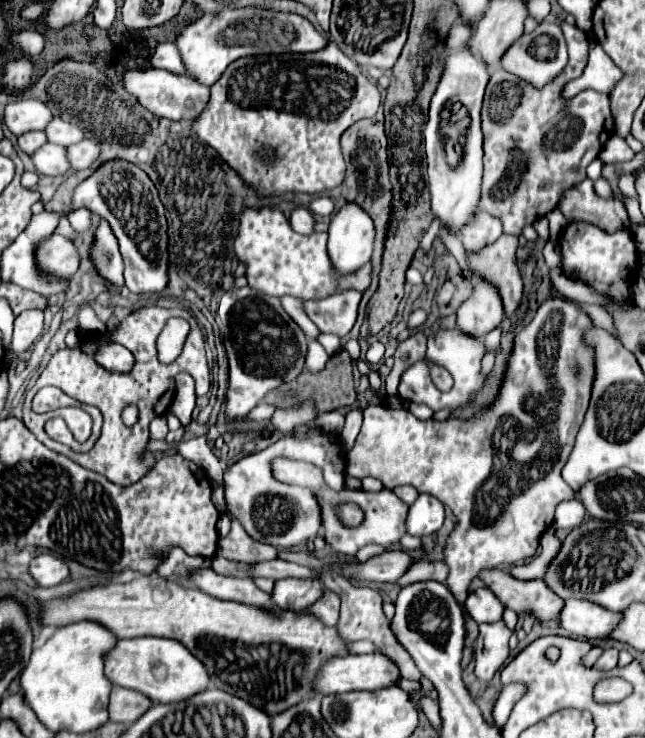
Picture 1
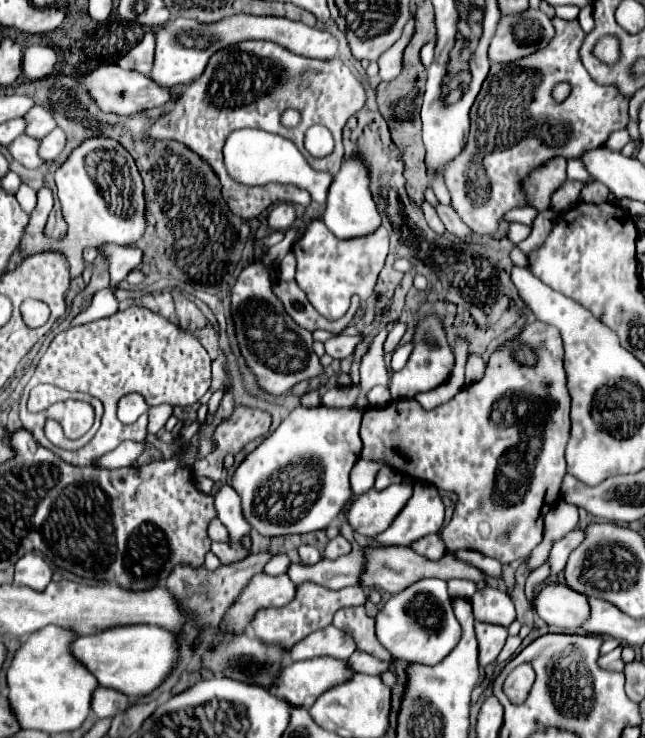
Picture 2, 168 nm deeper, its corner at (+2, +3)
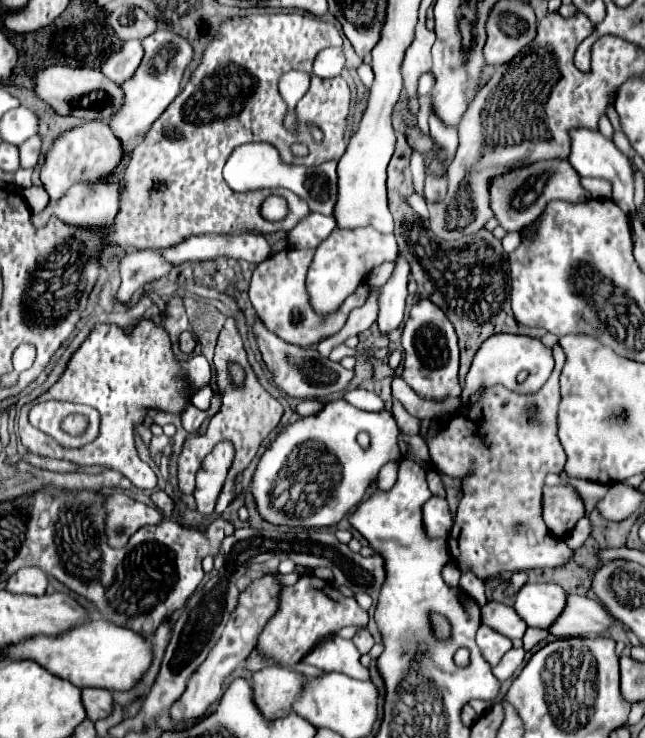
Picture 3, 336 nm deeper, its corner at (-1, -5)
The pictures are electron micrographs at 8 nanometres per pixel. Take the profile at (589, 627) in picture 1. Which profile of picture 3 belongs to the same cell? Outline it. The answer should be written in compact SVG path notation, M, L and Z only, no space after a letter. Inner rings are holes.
M525 583L515 595L515 611L529 627L547 629L565 607L565 591L555 583Z

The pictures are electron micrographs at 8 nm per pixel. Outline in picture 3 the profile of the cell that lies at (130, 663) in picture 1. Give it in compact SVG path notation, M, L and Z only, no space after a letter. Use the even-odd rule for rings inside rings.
M93 617L73 631L49 639L49 635L39 635L39 639L25 639L17 647L5 647L1 659L19 661L29 659L45 667L49 673L77 685L77 687L101 687L101 689L131 689L151 663L151 641L139 633L107 623L101 617Z

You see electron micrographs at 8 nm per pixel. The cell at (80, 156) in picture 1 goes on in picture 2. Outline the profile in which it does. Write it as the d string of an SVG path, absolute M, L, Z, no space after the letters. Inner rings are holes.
M54 129L50 135L46 135L40 141L40 157L50 161L56 161L56 157L64 151L66 147L66 133L62 129Z

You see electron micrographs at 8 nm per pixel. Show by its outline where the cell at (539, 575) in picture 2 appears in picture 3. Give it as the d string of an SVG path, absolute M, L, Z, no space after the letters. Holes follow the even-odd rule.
M583 517L583 519L579 519L579 523L571 531L571 535L567 537L567 545L571 549L579 549L587 541L589 535L591 535L591 521L587 517Z

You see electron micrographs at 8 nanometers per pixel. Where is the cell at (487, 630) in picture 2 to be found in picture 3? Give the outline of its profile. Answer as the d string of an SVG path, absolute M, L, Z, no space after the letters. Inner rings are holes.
M481 625L479 631L477 631L477 645L479 645L483 657L485 657L493 667L495 667L495 665L501 661L501 657L511 649L511 641L509 641L505 635L501 635L501 633L493 631L491 627L485 627L485 625Z

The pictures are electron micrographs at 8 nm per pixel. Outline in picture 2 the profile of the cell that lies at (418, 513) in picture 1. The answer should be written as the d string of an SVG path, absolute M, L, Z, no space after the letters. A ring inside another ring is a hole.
M418 481L414 495L394 519L392 527L376 537L380 545L410 545L412 541L438 533L444 521L444 503L430 483Z

